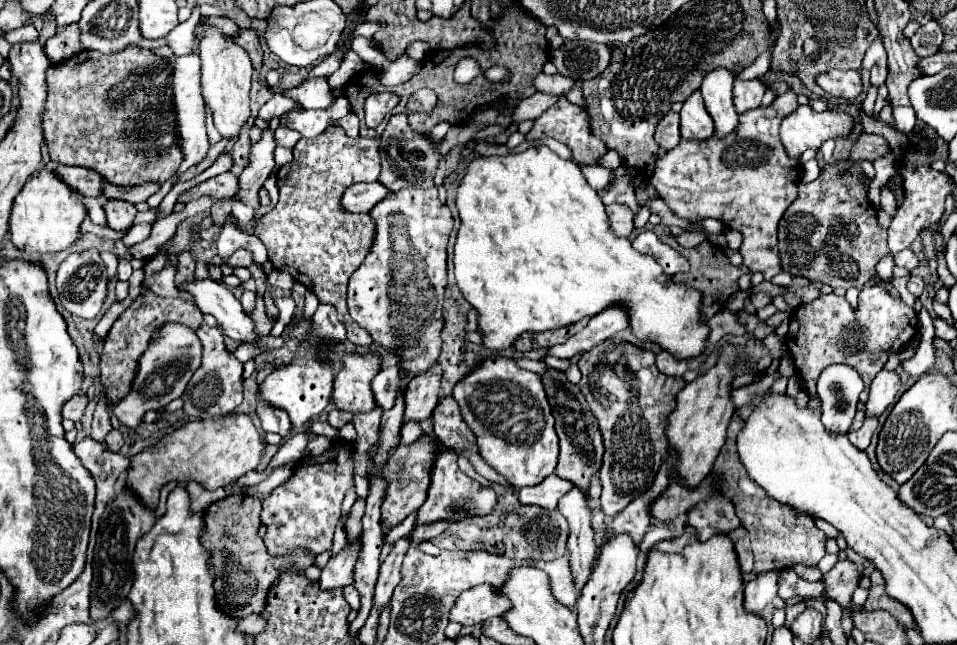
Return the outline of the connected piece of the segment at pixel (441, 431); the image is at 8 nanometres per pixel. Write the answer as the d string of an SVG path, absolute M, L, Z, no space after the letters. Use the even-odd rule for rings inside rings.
M448 395L442 397L432 413L432 423L434 423L434 433L436 437L442 441L442 445L446 445L448 449L454 449L458 455L466 457L472 467L486 477L488 481L496 481L496 483L504 483L504 479L500 479L500 475L496 475L496 471L492 471L492 467L488 467L478 451L476 451L476 439L472 435L472 431L468 429L468 425L462 421L458 403Z

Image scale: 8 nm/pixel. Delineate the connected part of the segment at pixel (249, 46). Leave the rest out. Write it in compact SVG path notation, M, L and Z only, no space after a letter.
M248 27L248 29L240 29L238 35L232 37L232 41L240 47L246 47L246 53L250 55L252 63L256 65L256 71L262 69L262 57L264 57L264 51L262 51L262 45L260 45L260 37L258 37L258 31Z

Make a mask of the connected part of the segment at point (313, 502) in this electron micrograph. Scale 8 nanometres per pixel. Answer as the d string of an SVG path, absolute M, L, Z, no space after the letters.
M336 439L322 455L306 455L298 461L290 479L278 485L262 501L262 525L266 527L264 543L274 557L288 557L294 549L320 555L332 549L334 529L338 525L340 507L348 489L354 487L354 443Z

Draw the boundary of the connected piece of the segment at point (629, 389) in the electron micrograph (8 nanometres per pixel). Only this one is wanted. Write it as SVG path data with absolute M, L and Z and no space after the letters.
M612 339L602 341L580 357L578 367L582 371L578 387L584 393L604 437L600 503L602 511L608 517L614 517L636 499L636 495L642 495L652 487L658 467L668 451L668 415L674 411L676 393L686 385L686 381L682 377L660 373L656 367L656 353L628 341L620 341L618 345Z

